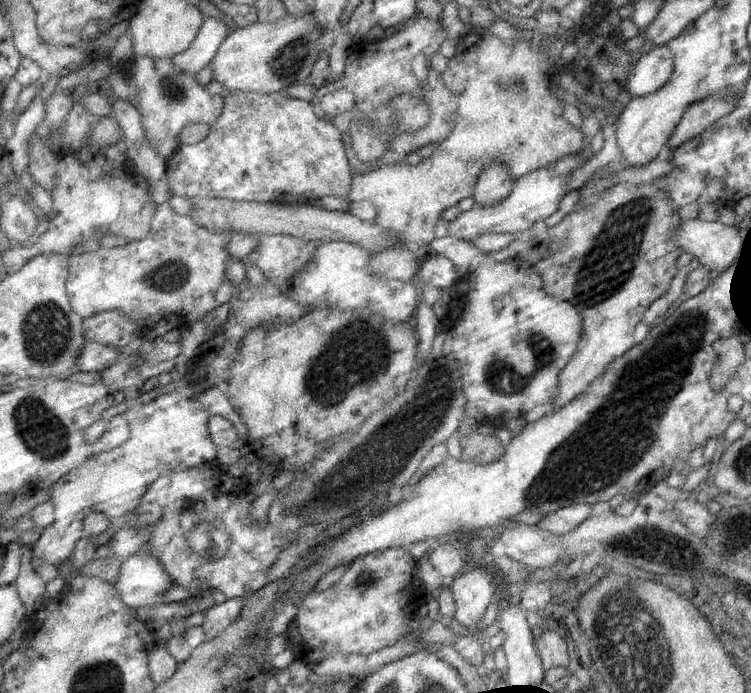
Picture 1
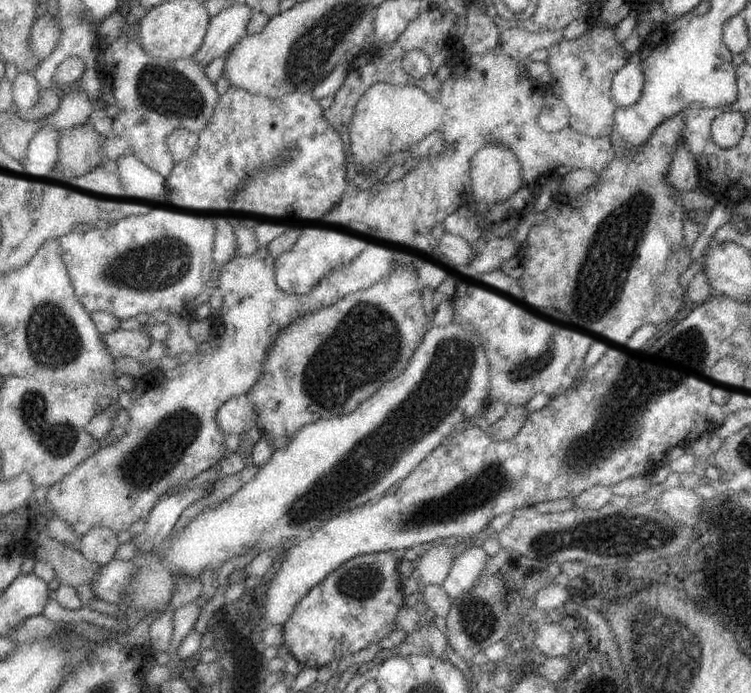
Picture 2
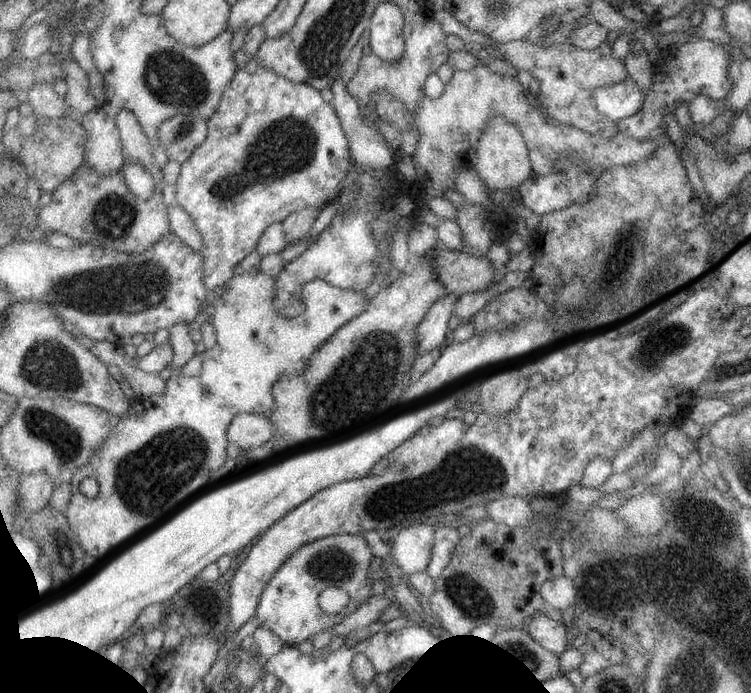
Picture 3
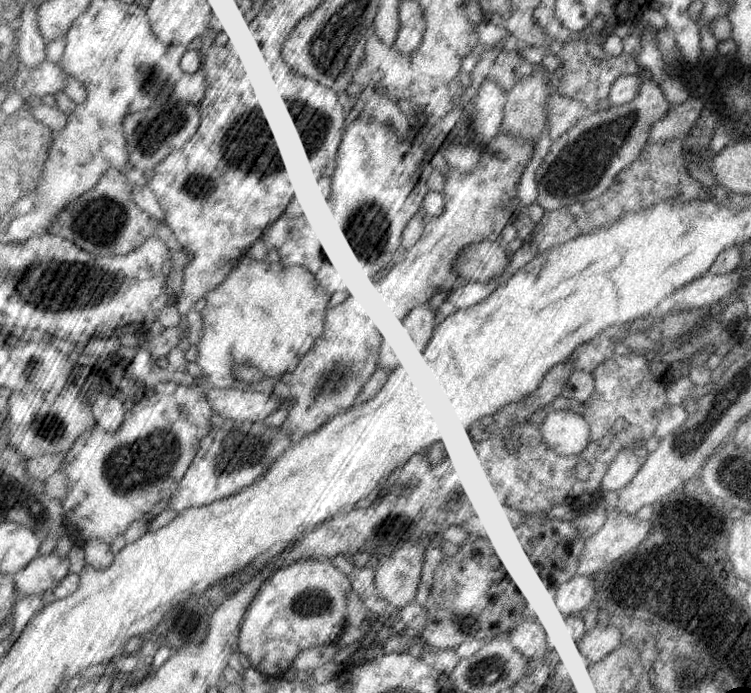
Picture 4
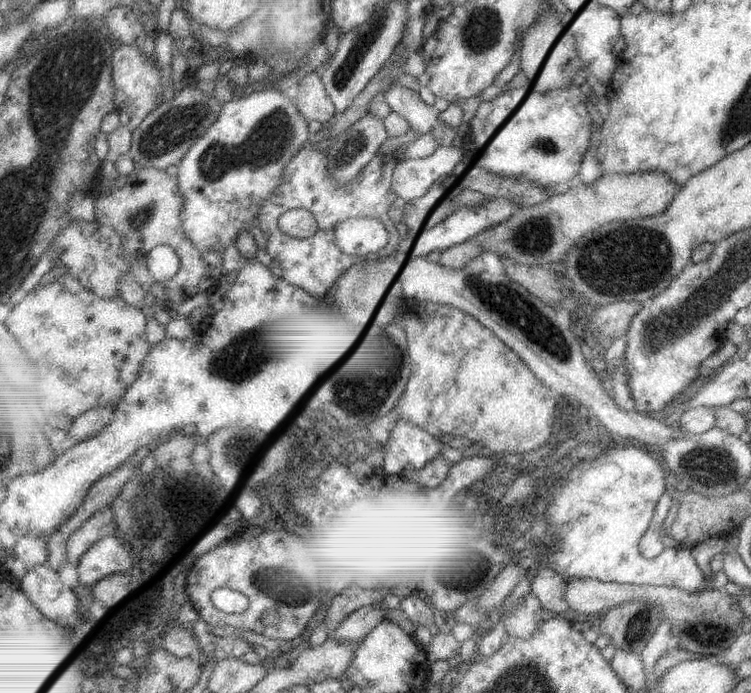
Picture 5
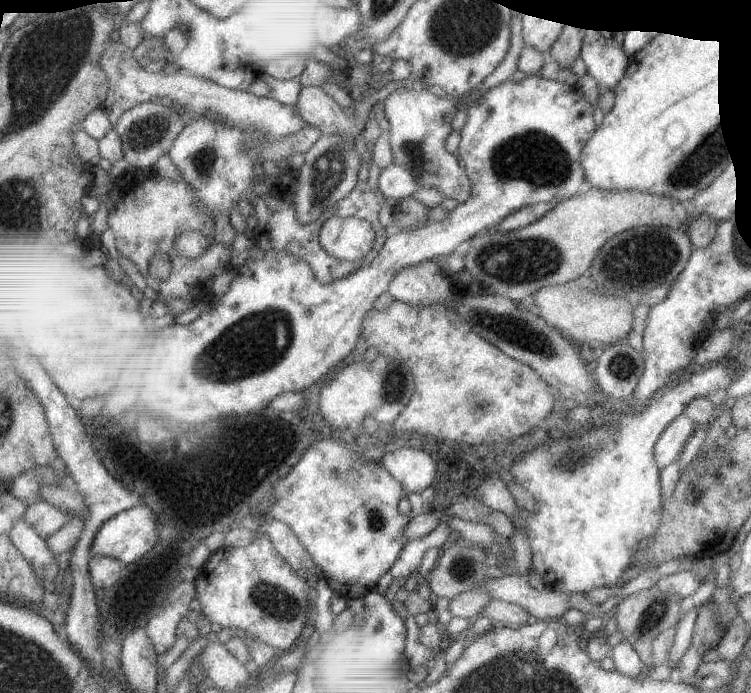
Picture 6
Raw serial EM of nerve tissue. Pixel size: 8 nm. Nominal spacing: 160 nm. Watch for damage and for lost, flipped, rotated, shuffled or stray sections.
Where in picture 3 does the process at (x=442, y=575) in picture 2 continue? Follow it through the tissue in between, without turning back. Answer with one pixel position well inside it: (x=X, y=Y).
(x=411, y=548)

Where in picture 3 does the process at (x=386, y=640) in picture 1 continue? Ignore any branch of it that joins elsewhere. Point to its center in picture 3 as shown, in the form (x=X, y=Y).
(x=288, y=606)

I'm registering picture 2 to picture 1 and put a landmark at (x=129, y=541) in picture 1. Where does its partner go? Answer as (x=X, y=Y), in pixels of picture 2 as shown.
(x=136, y=545)

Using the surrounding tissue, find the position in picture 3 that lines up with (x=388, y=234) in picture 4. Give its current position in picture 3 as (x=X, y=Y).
(x=385, y=251)

